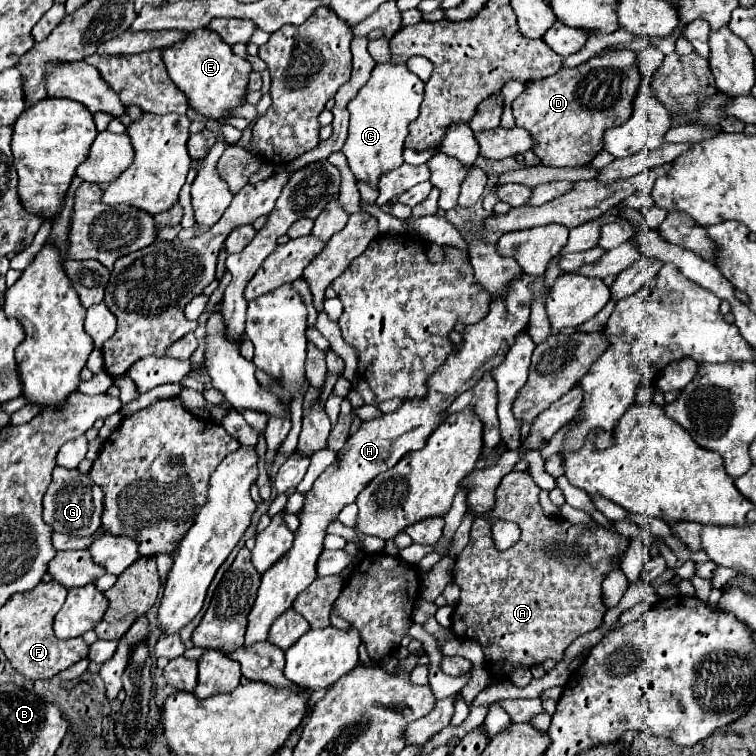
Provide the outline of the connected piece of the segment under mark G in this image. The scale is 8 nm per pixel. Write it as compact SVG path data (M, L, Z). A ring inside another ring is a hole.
M56 466L52 472L52 484L48 486L48 492L44 496L44 520L52 524L54 532L62 534L78 534L78 536L90 536L94 534L102 524L102 512L104 512L104 494L102 488L90 482L88 474L80 474L76 468L60 468ZM70 486L76 486L74 492L70 492Z

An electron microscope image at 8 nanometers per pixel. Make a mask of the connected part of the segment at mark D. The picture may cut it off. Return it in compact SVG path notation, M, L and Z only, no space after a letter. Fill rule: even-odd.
M616 50L604 56L594 56L576 68L562 68L558 74L530 84L512 102L516 126L528 130L534 138L532 152L540 158L540 164L572 168L586 166L604 150L602 134L630 118L638 84L640 70L636 52Z

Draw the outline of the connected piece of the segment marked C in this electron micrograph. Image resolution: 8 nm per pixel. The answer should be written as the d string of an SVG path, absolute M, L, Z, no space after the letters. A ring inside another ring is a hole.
M376 64L370 80L350 100L350 134L342 148L348 158L348 166L356 180L376 186L380 176L404 164L402 150L408 136L408 126L418 116L418 108L424 94L424 82L408 70L406 64Z

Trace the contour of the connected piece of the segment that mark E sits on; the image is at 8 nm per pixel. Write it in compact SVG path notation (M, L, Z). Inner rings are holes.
M200 28L190 32L190 36L170 48L162 50L164 64L172 82L186 94L188 106L210 120L222 120L236 106L244 104L248 92L248 76L252 72L250 62L236 56L232 48L218 38L216 32Z

